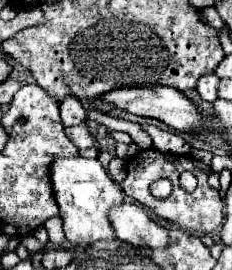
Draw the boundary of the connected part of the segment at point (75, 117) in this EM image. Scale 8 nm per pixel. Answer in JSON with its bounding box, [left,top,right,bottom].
[61,94,87,126]

